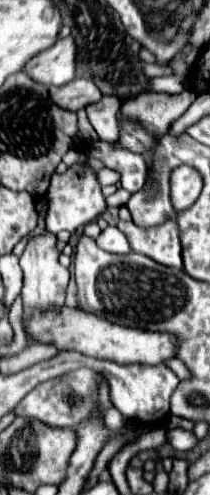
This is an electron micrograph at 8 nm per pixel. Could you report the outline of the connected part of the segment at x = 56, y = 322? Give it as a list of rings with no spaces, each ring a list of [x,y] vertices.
[[[64,307],[60,315],[56,315],[54,311],[36,313],[32,315],[32,319],[24,321],[24,329],[36,335],[42,343],[54,343],[54,347],[58,349],[74,349],[84,355],[90,355],[96,359],[108,359],[120,365],[130,365],[130,363],[160,365],[176,357],[178,347],[180,347],[178,337],[172,333],[166,333],[166,331],[156,333],[156,331],[144,331],[144,329],[108,323],[102,317],[96,317],[80,309],[70,309],[70,307]]]

